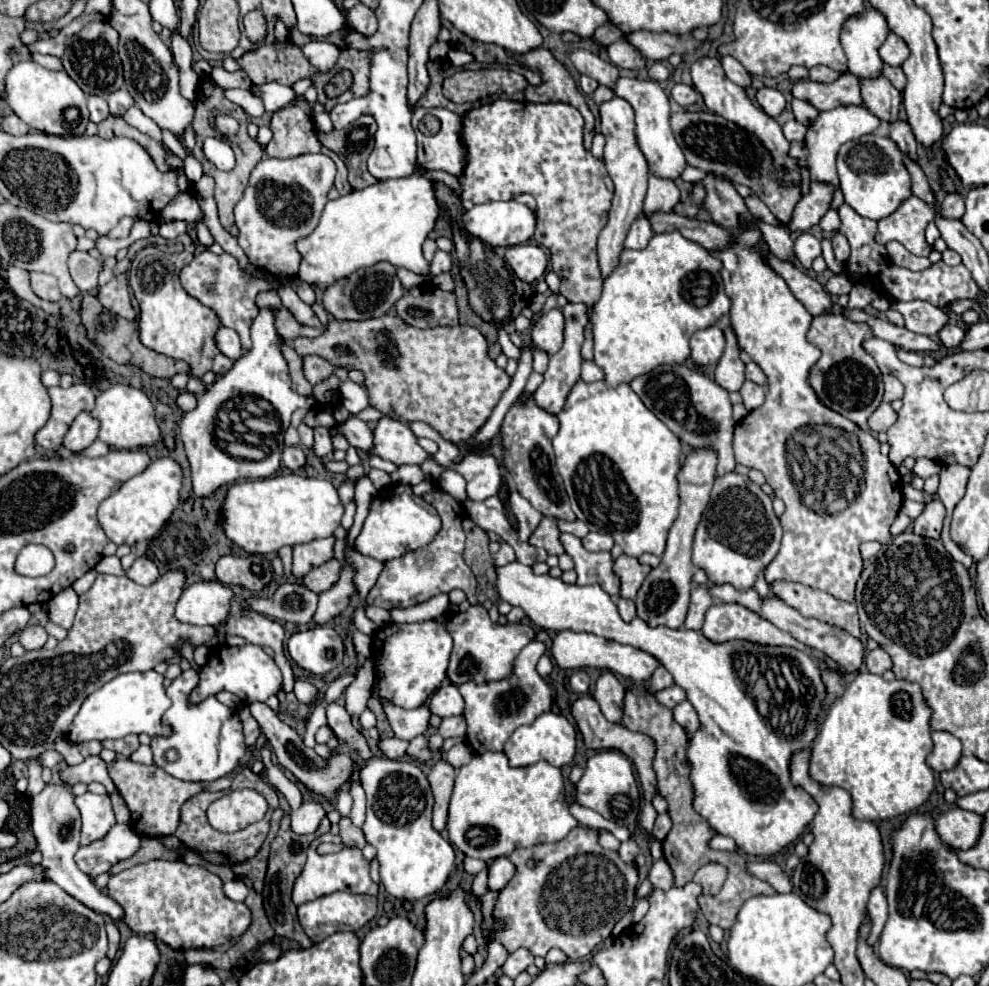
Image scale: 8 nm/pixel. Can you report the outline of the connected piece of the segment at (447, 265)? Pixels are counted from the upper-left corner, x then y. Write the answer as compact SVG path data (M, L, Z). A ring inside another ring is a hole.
M437 250L435 258L431 262L431 272L441 274L441 272L449 272L449 270L451 270L451 256L443 250Z

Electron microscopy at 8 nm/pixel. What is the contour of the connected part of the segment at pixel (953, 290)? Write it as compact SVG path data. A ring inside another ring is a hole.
M843 204L839 210L839 218L841 218L841 228L839 232L849 240L851 244L851 256L847 260L847 270L857 272L859 280L865 284L871 284L881 296L891 296L895 300L927 300L933 306L945 306L951 304L955 300L963 300L963 298L973 298L973 276L971 272L959 264L959 266L947 266L945 262L937 262L927 270L921 272L911 272L907 268L899 268L895 264L889 264L885 246L877 244L873 240L875 232L877 232L877 222L859 216L853 208L849 208L847 204Z

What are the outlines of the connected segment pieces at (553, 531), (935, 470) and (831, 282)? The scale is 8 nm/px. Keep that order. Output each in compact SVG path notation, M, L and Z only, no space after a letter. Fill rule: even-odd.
M543 516L543 520L541 520L539 526L537 526L537 530L531 534L529 544L541 546L541 548L545 548L549 554L557 554L557 556L559 556L559 554L565 552L559 536L561 536L561 532L559 532L559 528L557 528L557 520L551 518L551 516Z
M917 458L913 472L915 472L919 478L925 480L925 478L929 478L929 476L933 476L933 474L939 474L939 472L941 472L941 466L939 466L937 462L929 460L929 458Z
M833 274L833 276L827 280L825 290L827 290L831 296L841 296L841 294L849 294L851 286L853 286L853 284L851 284L845 276L841 276L841 274Z

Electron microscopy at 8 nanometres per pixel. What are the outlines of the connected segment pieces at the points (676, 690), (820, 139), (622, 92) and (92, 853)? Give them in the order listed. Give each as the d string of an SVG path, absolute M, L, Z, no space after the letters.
M669 686L665 690L659 690L655 692L655 698L659 704L663 704L665 708L673 708L675 704L679 704L681 700L685 700L685 690L681 690L679 686Z
M839 106L827 112L821 112L819 118L809 126L807 136L805 136L805 144L809 148L809 158L807 158L807 168L811 174L813 182L821 182L821 184L831 184L835 186L833 192L833 200L831 200L831 208L837 210L845 200L843 200L843 192L839 188L839 178L837 178L837 170L835 170L835 158L839 152L839 146L849 142L849 140L857 140L863 134L871 134L875 132L875 128L879 126L879 118L875 114L871 114L867 108L863 106Z
M617 78L613 92L615 92L615 96L625 98L635 110L635 124L637 124L635 126L635 136L637 136L639 150L647 158L649 174L657 176L657 178L677 180L681 176L681 172L685 170L687 162L685 162L685 156L683 156L679 144L673 140L673 134L671 134L671 126L669 126L671 110L669 110L669 98L667 98L665 90L655 80Z
M115 824L105 838L89 846L81 846L75 854L75 862L81 872L95 878L109 872L109 868L119 860L131 858L139 848L139 842L141 838L131 830L131 826Z

